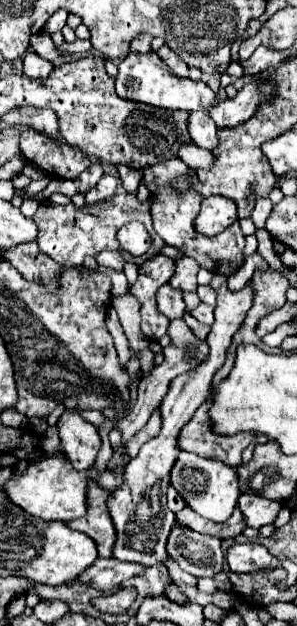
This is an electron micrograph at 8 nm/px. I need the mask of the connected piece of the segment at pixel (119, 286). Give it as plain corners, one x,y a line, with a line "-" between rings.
98,267
98,271
106,273
112,279
112,295
114,297
124,295
128,291
128,281
126,281
126,277
124,277
122,271
112,271
112,269
106,269
106,267

